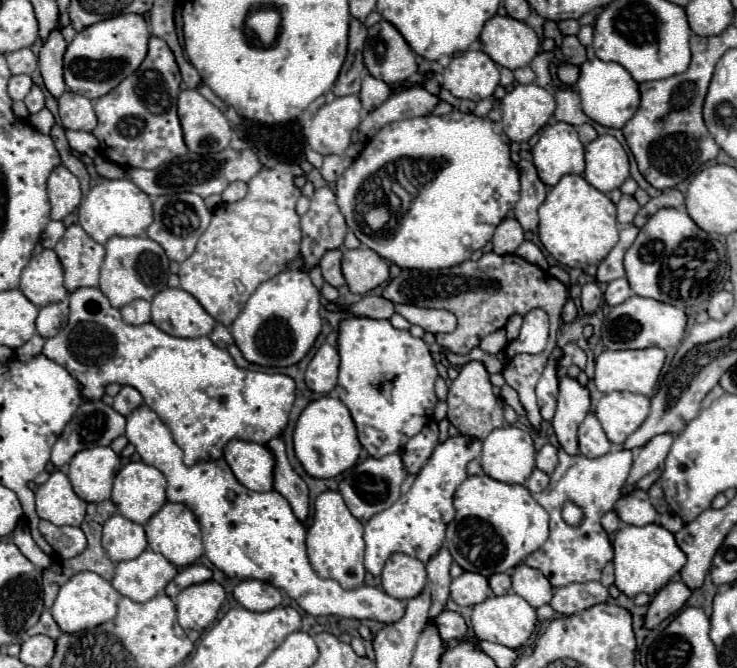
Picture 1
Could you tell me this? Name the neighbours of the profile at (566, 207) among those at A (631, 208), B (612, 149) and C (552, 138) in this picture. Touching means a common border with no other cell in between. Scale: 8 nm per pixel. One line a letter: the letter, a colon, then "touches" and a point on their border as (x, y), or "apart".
A: touches (615, 215)
B: touches (592, 186)
C: touches (565, 175)

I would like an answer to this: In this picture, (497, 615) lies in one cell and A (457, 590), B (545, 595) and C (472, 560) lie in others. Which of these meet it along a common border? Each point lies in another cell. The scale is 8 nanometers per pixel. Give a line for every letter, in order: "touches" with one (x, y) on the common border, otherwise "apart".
A: touches (481, 601)
B: touches (524, 599)
C: apart

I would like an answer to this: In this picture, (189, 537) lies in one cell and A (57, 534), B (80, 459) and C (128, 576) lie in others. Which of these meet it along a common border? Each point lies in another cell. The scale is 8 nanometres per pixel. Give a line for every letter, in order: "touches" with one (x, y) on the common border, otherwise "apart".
A: apart
B: apart
C: touches (165, 558)

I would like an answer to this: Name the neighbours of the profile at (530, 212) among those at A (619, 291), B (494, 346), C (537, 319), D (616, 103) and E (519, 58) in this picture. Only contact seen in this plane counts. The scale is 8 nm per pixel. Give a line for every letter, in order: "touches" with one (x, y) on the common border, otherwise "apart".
A: apart
B: apart
C: apart
D: apart
E: apart

